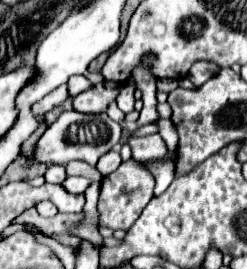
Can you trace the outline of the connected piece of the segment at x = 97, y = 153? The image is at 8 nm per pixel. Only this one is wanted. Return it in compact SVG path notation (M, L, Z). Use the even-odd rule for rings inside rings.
M76 110L62 112L56 118L56 122L48 126L44 136L36 142L32 160L38 164L46 164L46 166L68 164L72 160L84 160L84 162L90 162L92 166L96 166L98 159L112 149L112 146L119 143L123 132L121 125L112 121L106 113L99 115L99 118L110 131L106 140L100 144L69 143L66 142L68 126L82 124L86 120L86 114L80 114Z

